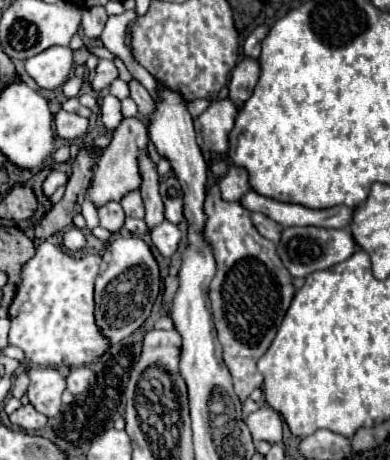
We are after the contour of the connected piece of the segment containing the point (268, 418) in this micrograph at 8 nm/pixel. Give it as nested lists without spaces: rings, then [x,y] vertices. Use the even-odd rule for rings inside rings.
[[[260,406],[256,412],[252,412],[246,420],[254,442],[266,440],[270,444],[282,440],[282,420],[276,410],[270,406]]]

